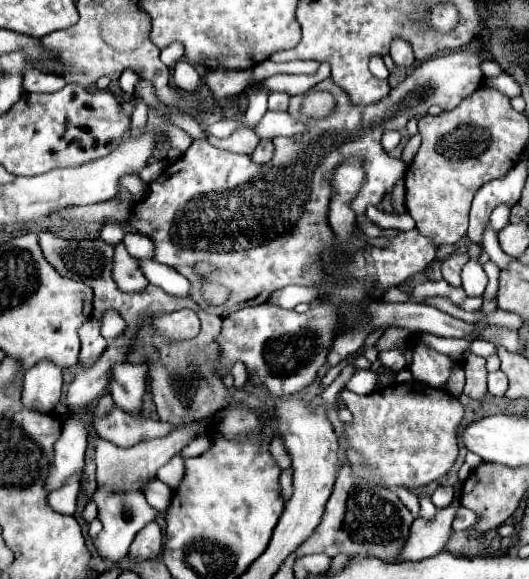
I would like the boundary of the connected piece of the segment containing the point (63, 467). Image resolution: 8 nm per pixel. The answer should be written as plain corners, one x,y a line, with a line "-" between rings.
68,417
64,421
64,431
54,445
54,463
46,477
48,493
60,489
68,477
84,471
86,445
88,445
88,435
82,423

